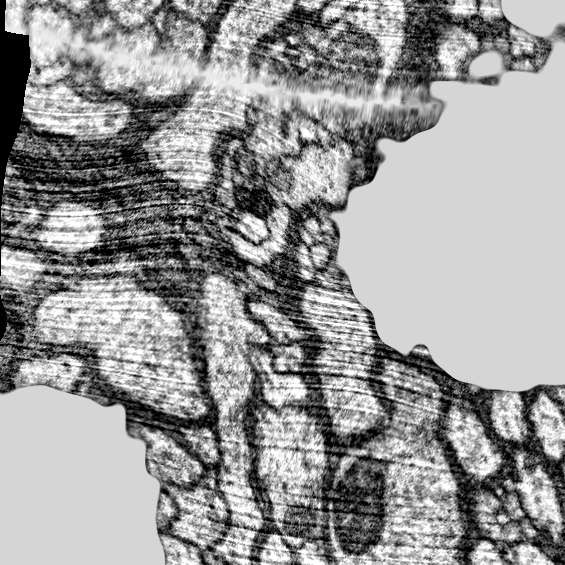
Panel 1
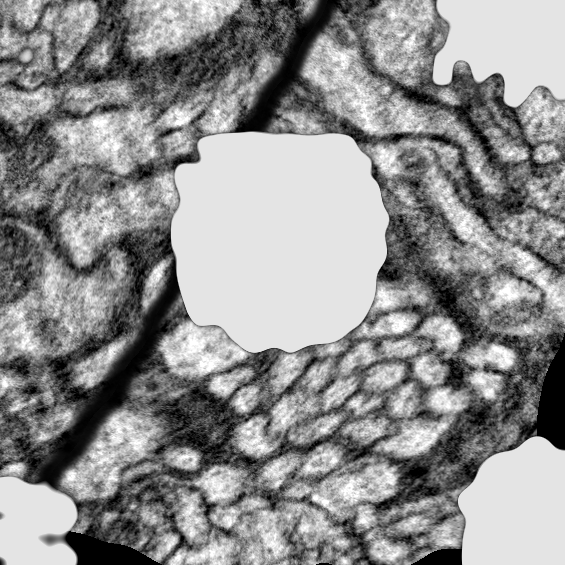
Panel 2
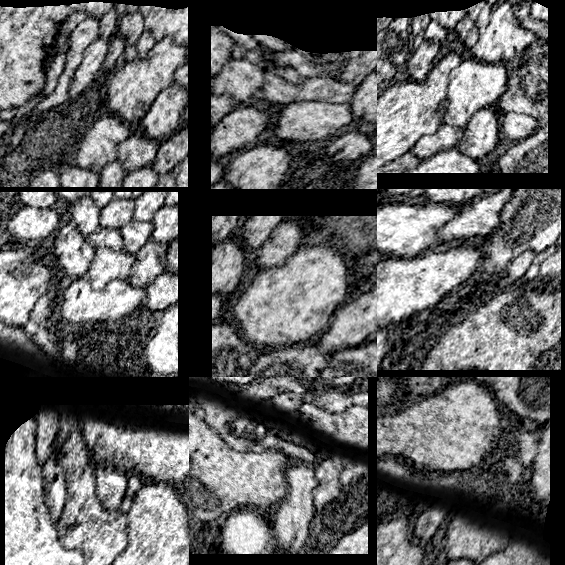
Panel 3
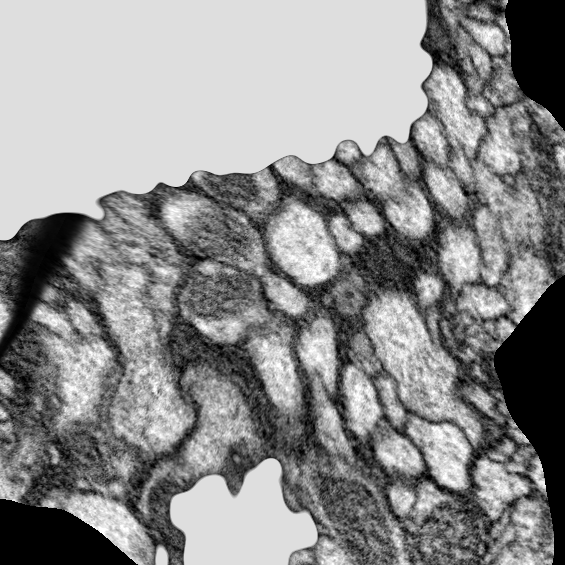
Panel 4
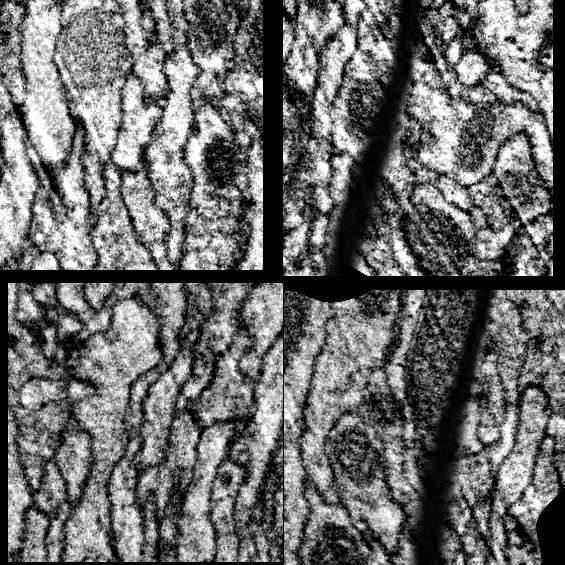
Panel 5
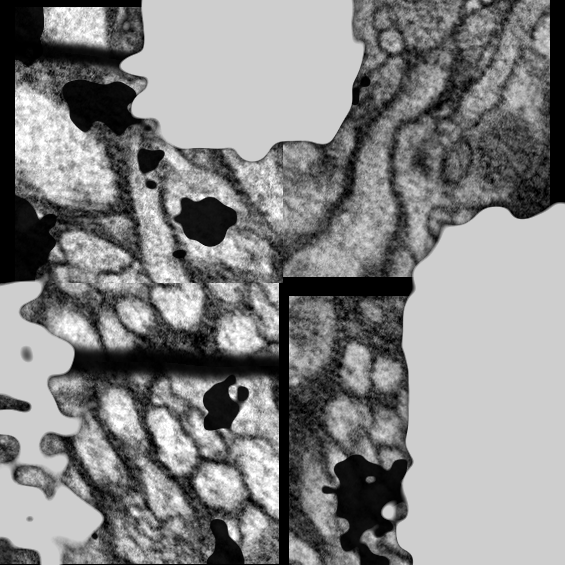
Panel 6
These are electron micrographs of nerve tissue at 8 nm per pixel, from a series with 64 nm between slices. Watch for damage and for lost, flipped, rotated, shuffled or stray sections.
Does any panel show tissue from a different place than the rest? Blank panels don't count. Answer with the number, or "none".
5

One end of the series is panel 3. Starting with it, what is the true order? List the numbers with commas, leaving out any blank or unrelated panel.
3, 4, 2, 6, 1

